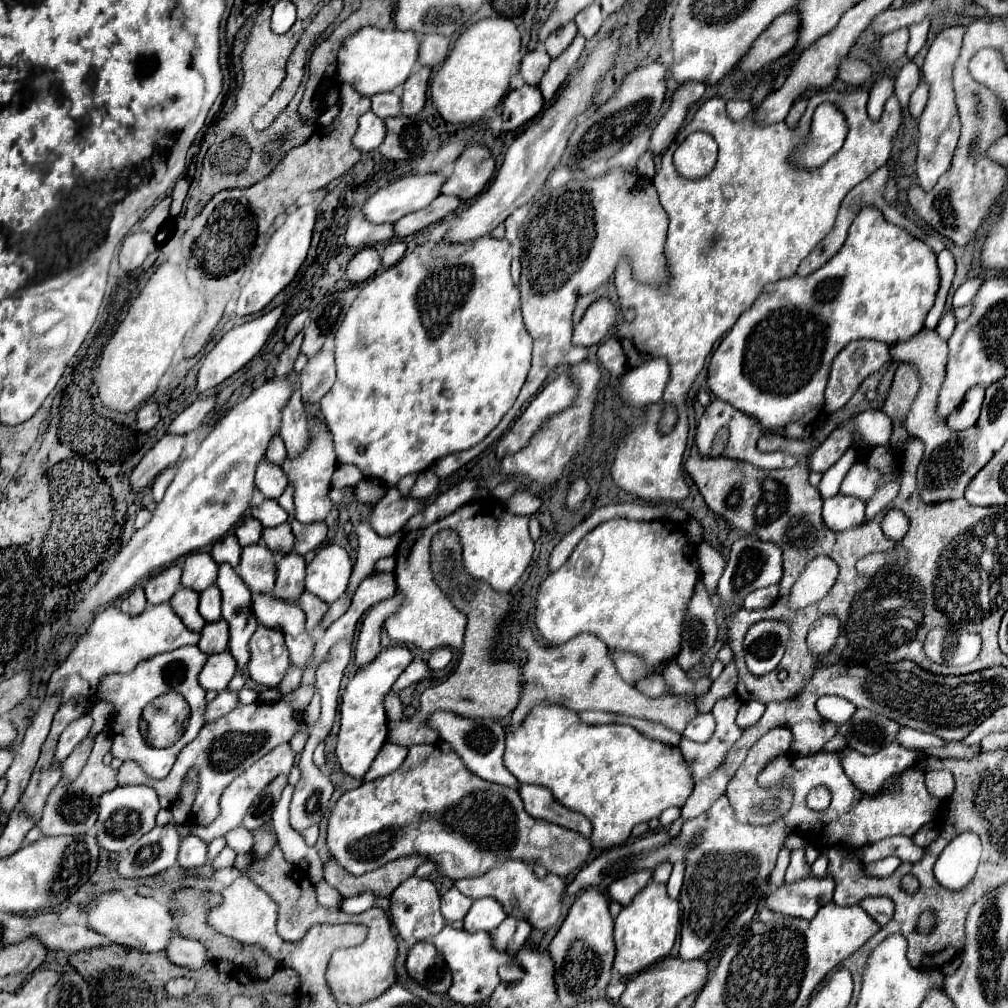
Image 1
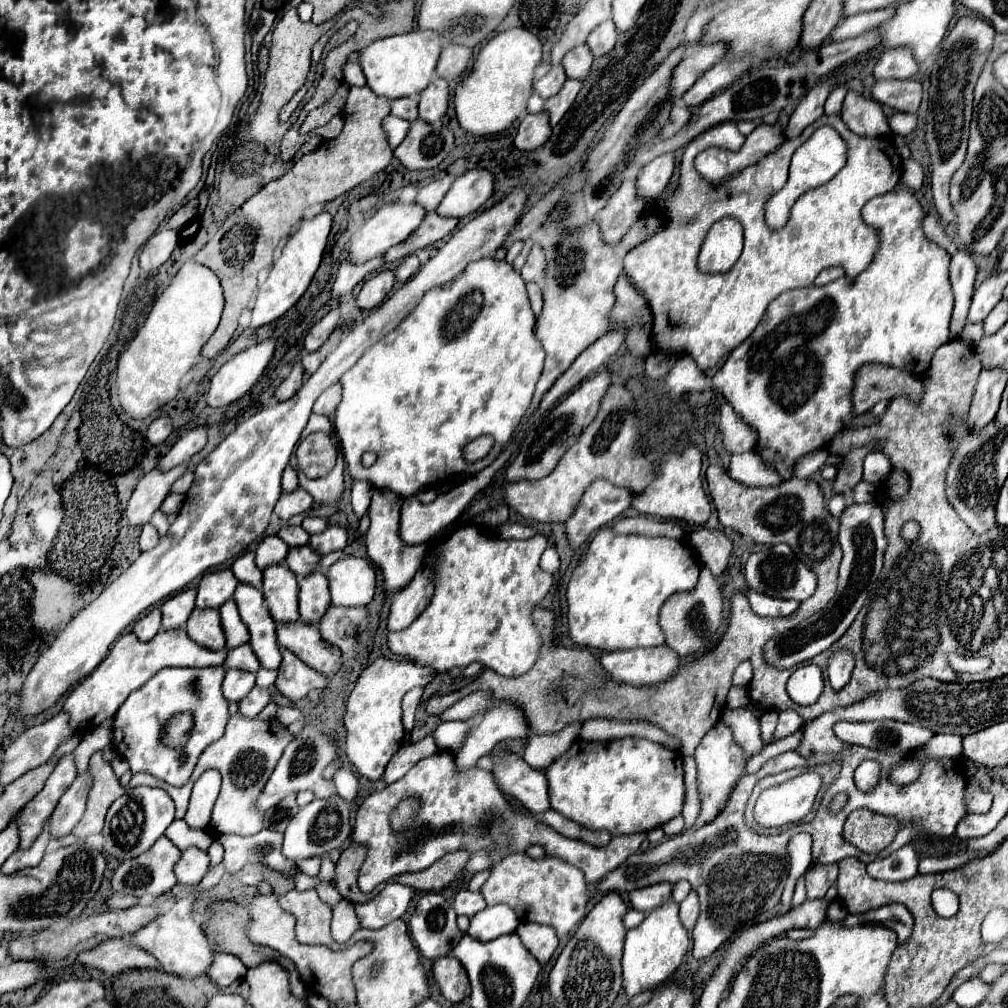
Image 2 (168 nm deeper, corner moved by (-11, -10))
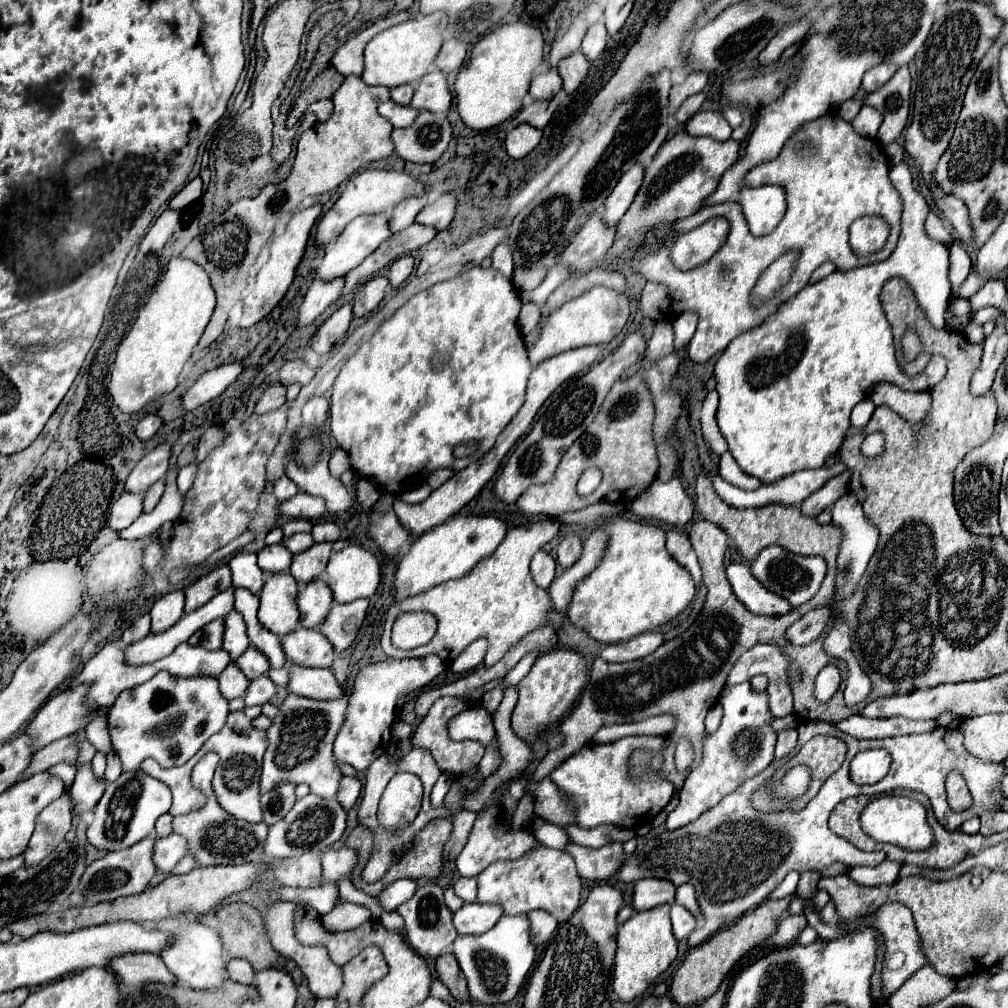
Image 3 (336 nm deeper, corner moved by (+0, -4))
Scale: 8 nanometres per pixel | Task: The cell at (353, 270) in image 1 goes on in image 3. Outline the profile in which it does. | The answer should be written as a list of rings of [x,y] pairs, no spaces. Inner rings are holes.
[[[375,276],[375,278],[363,282],[355,290],[355,296],[353,296],[353,314],[357,318],[371,314],[383,300],[387,284],[389,284],[389,280],[385,276]]]

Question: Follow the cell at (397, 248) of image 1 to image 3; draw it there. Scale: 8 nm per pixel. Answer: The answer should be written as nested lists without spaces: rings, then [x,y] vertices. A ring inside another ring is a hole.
[[[401,256],[389,266],[389,282],[393,288],[399,288],[413,274],[413,256]]]

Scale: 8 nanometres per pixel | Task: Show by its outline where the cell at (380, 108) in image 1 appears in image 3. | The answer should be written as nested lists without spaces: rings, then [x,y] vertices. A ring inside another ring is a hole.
[[[403,84],[403,86],[395,86],[395,88],[391,88],[391,100],[393,100],[395,104],[409,106],[411,96],[413,96],[413,86],[409,86],[409,84]]]

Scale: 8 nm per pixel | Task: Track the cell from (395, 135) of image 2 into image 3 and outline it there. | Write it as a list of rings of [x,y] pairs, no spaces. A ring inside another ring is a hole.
[[[387,100],[379,106],[379,114],[389,120],[393,124],[393,128],[405,128],[413,124],[413,118],[417,118],[417,110],[413,110],[411,106],[397,106],[395,102]]]

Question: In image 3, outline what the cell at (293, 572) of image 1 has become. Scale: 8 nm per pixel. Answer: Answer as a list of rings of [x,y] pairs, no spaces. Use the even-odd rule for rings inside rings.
[[[315,578],[309,584],[305,584],[297,596],[297,606],[301,612],[299,624],[303,628],[319,626],[325,620],[325,614],[329,612],[331,602],[333,602],[331,590],[329,586],[325,586],[321,578]]]

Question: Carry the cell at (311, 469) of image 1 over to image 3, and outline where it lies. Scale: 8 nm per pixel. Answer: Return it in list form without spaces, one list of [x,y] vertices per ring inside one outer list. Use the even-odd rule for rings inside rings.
[[[291,518],[283,524],[283,534],[295,534],[295,532],[309,532],[313,528],[313,522],[307,518]]]

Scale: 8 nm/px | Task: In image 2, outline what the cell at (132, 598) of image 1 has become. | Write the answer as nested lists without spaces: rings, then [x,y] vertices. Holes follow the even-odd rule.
[[[152,610],[150,614],[146,614],[144,618],[140,618],[134,626],[134,634],[142,640],[142,642],[148,642],[152,640],[158,632],[160,632],[160,620],[162,620],[162,614],[160,610]]]

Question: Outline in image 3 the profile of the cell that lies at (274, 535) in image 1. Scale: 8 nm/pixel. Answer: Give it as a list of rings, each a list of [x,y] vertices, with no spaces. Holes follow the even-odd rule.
[[[331,542],[313,544],[309,550],[299,552],[291,560],[291,576],[299,582],[311,582],[315,576],[319,576],[325,570],[325,562],[331,556]]]

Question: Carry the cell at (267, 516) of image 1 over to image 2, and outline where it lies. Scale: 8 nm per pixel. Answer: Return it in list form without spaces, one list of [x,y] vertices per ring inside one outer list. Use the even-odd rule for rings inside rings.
[[[282,526],[280,528],[280,532],[278,532],[278,536],[288,544],[288,546],[306,546],[308,544],[308,532],[304,532],[304,528],[302,526]]]

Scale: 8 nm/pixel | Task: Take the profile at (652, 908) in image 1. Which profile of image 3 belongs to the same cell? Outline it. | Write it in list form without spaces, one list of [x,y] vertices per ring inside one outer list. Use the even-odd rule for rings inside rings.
[[[661,904],[645,912],[635,912],[617,932],[617,956],[613,974],[615,980],[612,987],[619,1000],[629,1002],[637,996],[643,996],[645,990],[657,980],[657,976],[669,968],[675,956],[677,956],[677,938],[671,932],[669,904]]]

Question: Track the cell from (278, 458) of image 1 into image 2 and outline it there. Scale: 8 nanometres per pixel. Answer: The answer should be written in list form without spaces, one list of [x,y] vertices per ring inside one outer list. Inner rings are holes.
[[[288,466],[282,474],[282,488],[284,488],[284,492],[294,492],[298,486],[300,486],[298,484],[298,474],[292,466]]]

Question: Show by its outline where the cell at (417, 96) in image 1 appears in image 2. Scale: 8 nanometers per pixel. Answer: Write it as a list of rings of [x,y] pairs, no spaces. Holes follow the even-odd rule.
[[[434,78],[426,90],[420,94],[420,118],[426,122],[436,122],[442,120],[444,114],[448,112],[448,82],[444,78]]]

